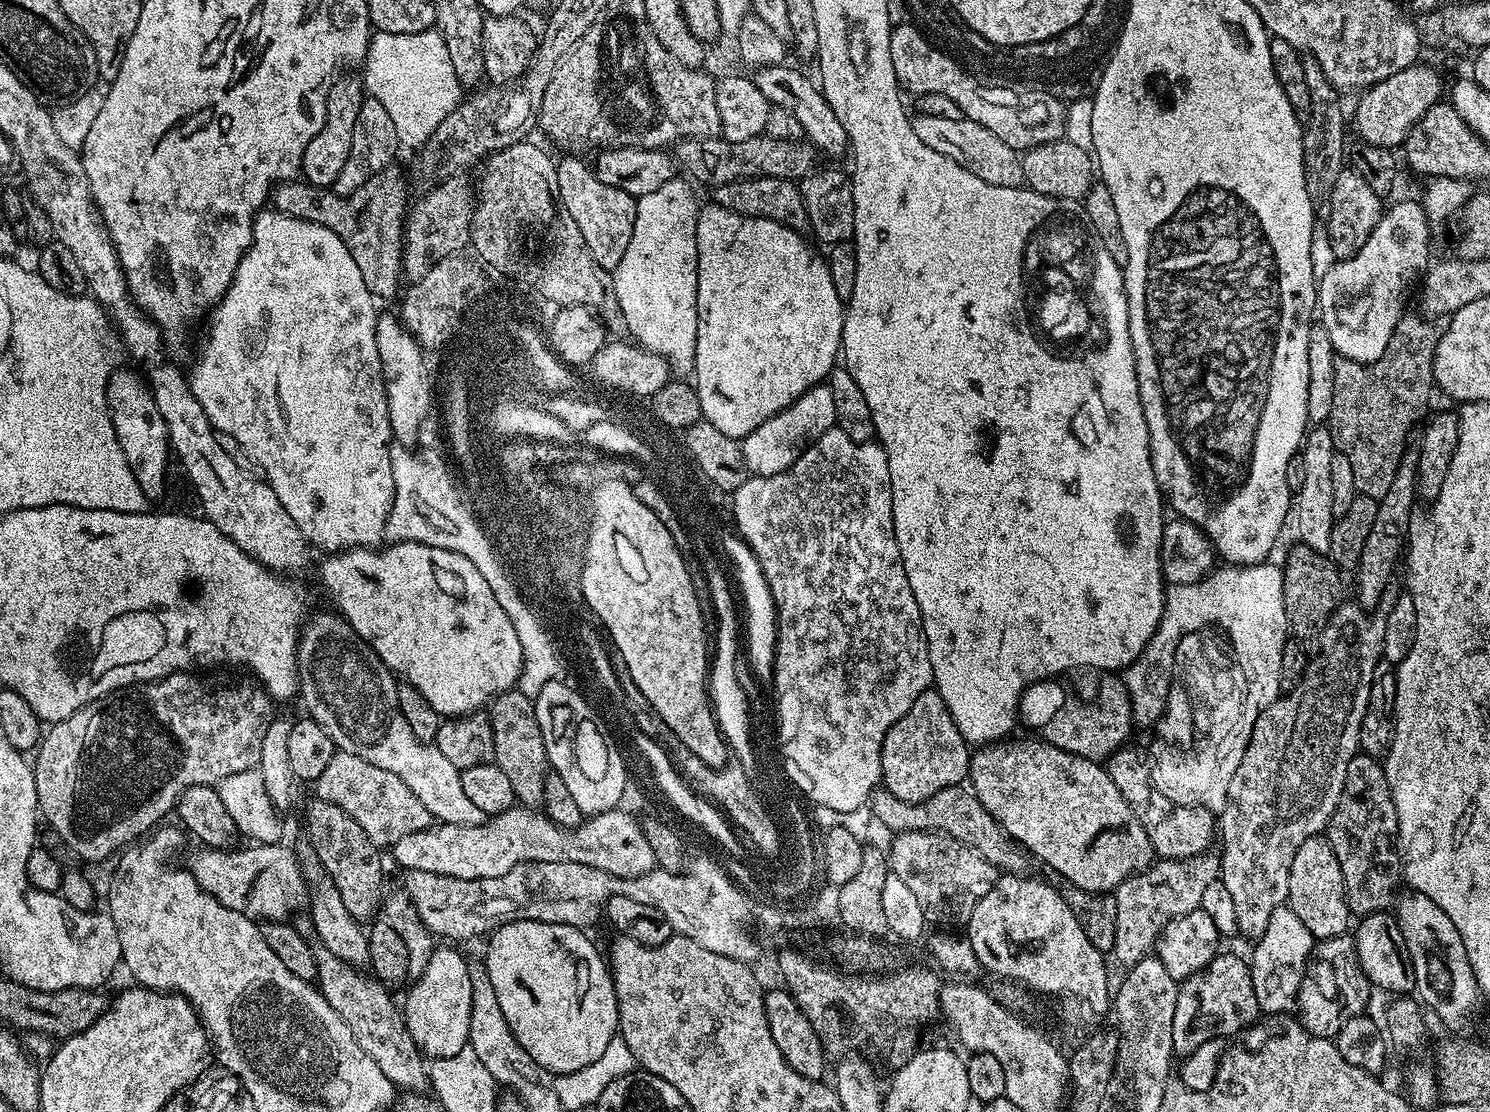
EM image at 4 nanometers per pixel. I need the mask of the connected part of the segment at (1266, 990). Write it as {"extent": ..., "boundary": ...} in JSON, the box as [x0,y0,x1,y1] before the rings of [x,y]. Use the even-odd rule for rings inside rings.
{"extent":[1250,906,1313,1014],"boundary":[[[1285,906],[1270,914],[1270,923],[1266,925],[1259,940],[1255,941],[1253,948],[1256,949],[1250,955],[1254,998],[1258,998],[1261,1013],[1288,1014],[1296,1008],[1296,995],[1300,993],[1302,978],[1313,947],[1310,930],[1306,930],[1302,918],[1298,918],[1292,908]]]}

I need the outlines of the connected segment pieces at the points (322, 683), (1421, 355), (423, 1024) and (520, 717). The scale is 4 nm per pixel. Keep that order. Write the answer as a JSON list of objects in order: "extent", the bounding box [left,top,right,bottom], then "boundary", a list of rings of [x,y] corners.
[{"extent":[296,612,486,824],"boundary":[[[320,612],[313,620],[311,617],[303,625],[300,643],[296,645],[298,696],[308,707],[307,715],[330,734],[339,751],[358,754],[358,758],[366,758],[366,762],[374,762],[374,766],[382,766],[382,770],[402,778],[414,798],[430,810],[433,821],[481,824],[486,817],[462,791],[460,769],[446,759],[435,743],[418,739],[410,730],[410,722],[406,722],[398,702],[397,677],[382,663],[380,655],[357,636],[348,621],[332,612]]]},{"extent":[1326,314,1444,501],"boundary":[[[1404,314],[1390,335],[1389,345],[1377,361],[1359,364],[1357,361],[1337,358],[1334,362],[1334,406],[1330,410],[1326,427],[1332,433],[1332,441],[1339,455],[1350,462],[1354,473],[1354,486],[1361,496],[1369,496],[1379,501],[1390,490],[1390,481],[1398,474],[1402,454],[1409,447],[1408,435],[1416,423],[1425,419],[1424,411],[1432,400],[1434,381],[1432,363],[1438,342],[1444,333],[1444,324],[1439,319],[1425,318],[1423,315]]]},{"extent":[402,946,472,1060],"boundary":[[[444,946],[448,948],[436,948],[433,947],[431,951],[427,953],[428,961],[426,962],[426,966],[422,969],[419,969],[418,975],[420,976],[414,983],[407,989],[408,992],[408,1001],[405,1004],[402,1004],[402,1011],[404,1014],[404,1021],[406,1022],[406,1026],[410,1030],[410,1038],[413,1042],[420,1047],[421,1053],[425,1057],[431,1058],[432,1060],[441,1060],[442,1058],[450,1058],[450,1054],[458,1054],[458,1050],[462,1050],[463,1048],[469,1047],[468,1035],[470,1034],[470,998],[472,997],[472,987],[470,986],[470,964],[469,961],[464,961],[464,956],[460,952],[455,952],[455,947],[452,946]]]},{"extent":[488,691,550,808],"boundary":[[[527,691],[503,692],[491,701],[488,720],[494,730],[494,763],[510,778],[517,801],[523,807],[536,808],[543,805],[543,788],[550,773],[546,746],[542,742],[542,730],[537,720],[532,720],[532,707]]]}]

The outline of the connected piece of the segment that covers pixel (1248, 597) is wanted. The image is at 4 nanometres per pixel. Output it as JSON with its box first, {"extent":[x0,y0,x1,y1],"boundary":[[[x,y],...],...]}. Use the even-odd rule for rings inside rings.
{"extent":[1122,563,1290,729],"boundary":[[[1272,563],[1220,566],[1203,580],[1193,584],[1174,584],[1167,589],[1164,613],[1158,622],[1158,630],[1152,635],[1139,658],[1122,672],[1122,679],[1132,703],[1132,718],[1139,727],[1141,724],[1142,727],[1151,729],[1164,717],[1172,673],[1176,670],[1176,654],[1181,651],[1182,642],[1192,638],[1195,632],[1204,632],[1207,628],[1221,632],[1228,640],[1240,640],[1240,660],[1244,664],[1252,664],[1252,680],[1256,683],[1255,699],[1264,706],[1278,699],[1282,692],[1280,671],[1284,668],[1284,643],[1290,640],[1290,633],[1284,605],[1284,570],[1279,563]]]}

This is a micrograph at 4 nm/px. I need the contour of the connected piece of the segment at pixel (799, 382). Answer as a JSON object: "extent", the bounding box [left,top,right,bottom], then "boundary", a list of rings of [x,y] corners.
{"extent":[694,202,845,441],"boundary":[[[714,202],[696,213],[698,342],[694,377],[700,415],[738,441],[758,430],[766,418],[786,410],[806,390],[825,383],[842,352],[845,301],[838,298],[838,290],[830,282],[827,259],[800,236],[797,229],[734,214]]]}

